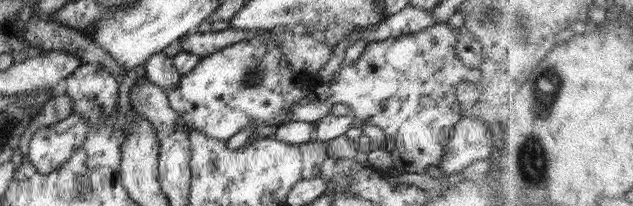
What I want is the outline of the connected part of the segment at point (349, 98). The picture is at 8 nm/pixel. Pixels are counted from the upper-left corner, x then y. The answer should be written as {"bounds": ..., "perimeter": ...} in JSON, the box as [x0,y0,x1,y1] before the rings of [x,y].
{"bounds":[286,22,482,174],"perimeter":[[[436,22],[431,27],[424,29],[418,33],[410,35],[402,35],[398,38],[384,39],[383,41],[378,41],[376,43],[370,43],[367,45],[365,51],[362,53],[360,58],[354,63],[339,69],[333,79],[328,84],[318,84],[313,88],[313,91],[302,101],[294,104],[288,113],[290,113],[290,118],[286,122],[299,121],[306,123],[314,123],[315,121],[322,120],[324,117],[330,114],[330,111],[334,105],[343,104],[346,105],[351,111],[352,116],[356,120],[361,120],[363,123],[368,123],[370,125],[376,125],[380,127],[386,135],[386,140],[382,144],[382,149],[390,153],[393,164],[392,168],[397,170],[398,173],[411,173],[411,174],[424,174],[430,166],[438,167],[440,160],[443,156],[444,146],[448,143],[451,138],[451,133],[453,132],[453,127],[462,119],[460,115],[460,103],[458,103],[458,85],[468,81],[472,83],[478,83],[482,79],[482,71],[480,69],[470,69],[464,65],[464,63],[458,58],[456,54],[456,42],[458,42],[458,30],[452,29],[448,22],[438,23]]]}

